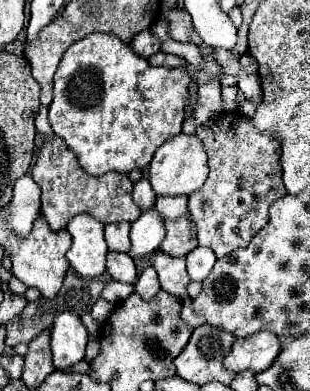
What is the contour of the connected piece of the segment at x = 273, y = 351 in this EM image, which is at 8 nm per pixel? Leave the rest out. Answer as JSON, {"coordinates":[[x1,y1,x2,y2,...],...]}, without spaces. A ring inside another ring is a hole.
{"coordinates":[[257,331,245,339,235,339,233,351,225,359,225,367,233,373,251,369,255,373,271,367,281,351,281,341,271,331]]}

